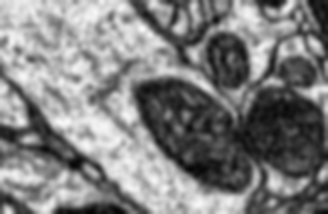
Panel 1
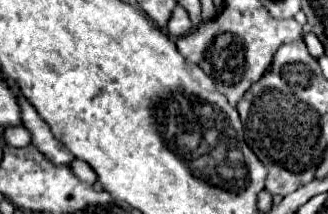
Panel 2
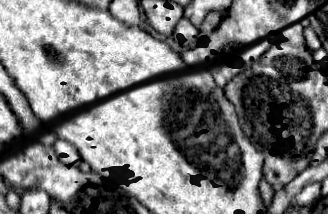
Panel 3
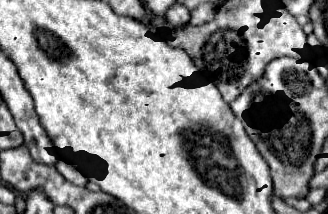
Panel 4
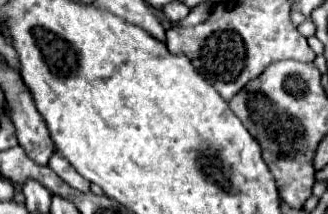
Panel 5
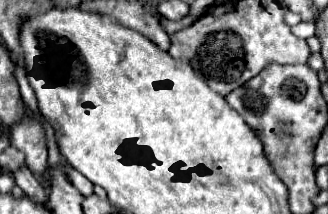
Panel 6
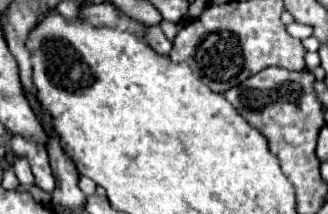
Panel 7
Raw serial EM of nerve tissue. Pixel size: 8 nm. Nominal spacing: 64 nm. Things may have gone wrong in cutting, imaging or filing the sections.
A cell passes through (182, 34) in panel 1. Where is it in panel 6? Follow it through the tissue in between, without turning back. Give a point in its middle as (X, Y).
(174, 10)

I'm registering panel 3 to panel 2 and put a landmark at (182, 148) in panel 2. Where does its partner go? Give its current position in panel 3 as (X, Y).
(175, 134)

